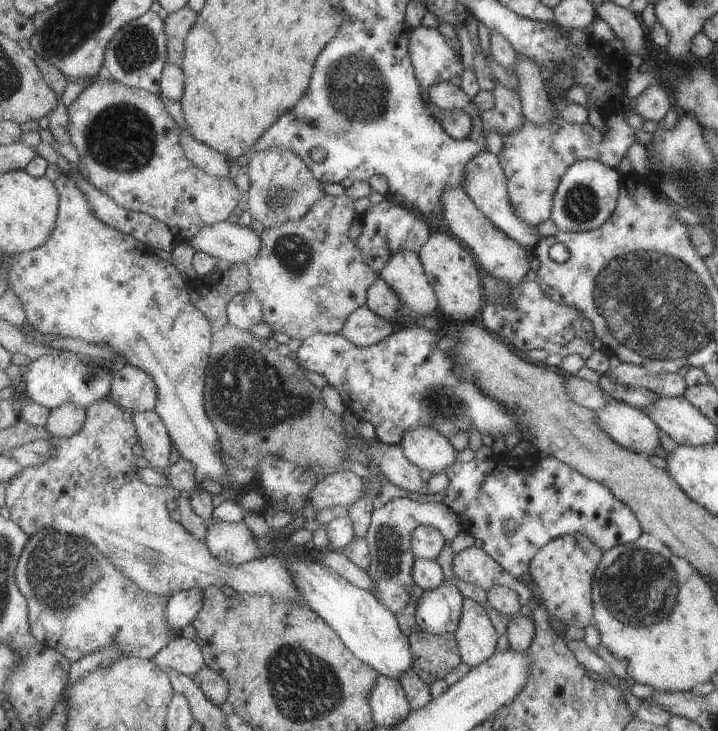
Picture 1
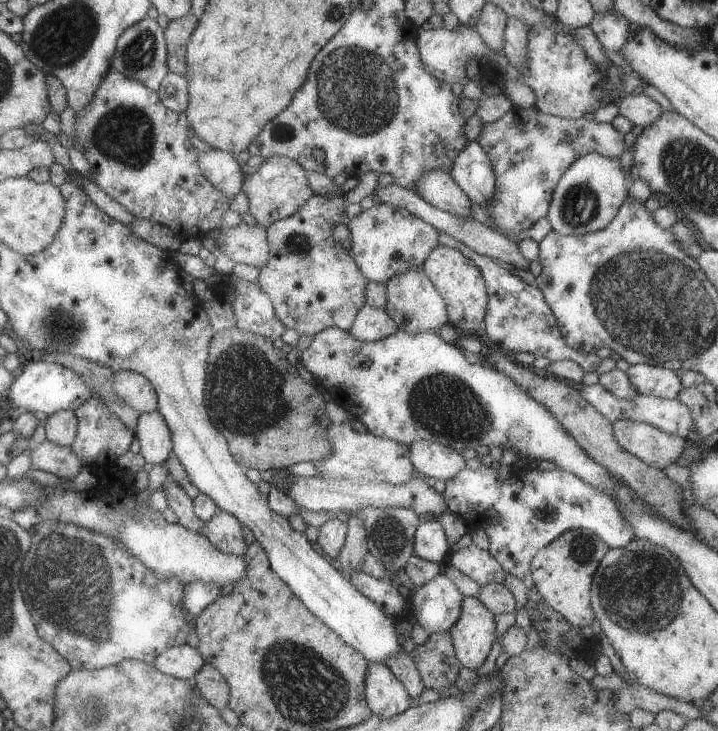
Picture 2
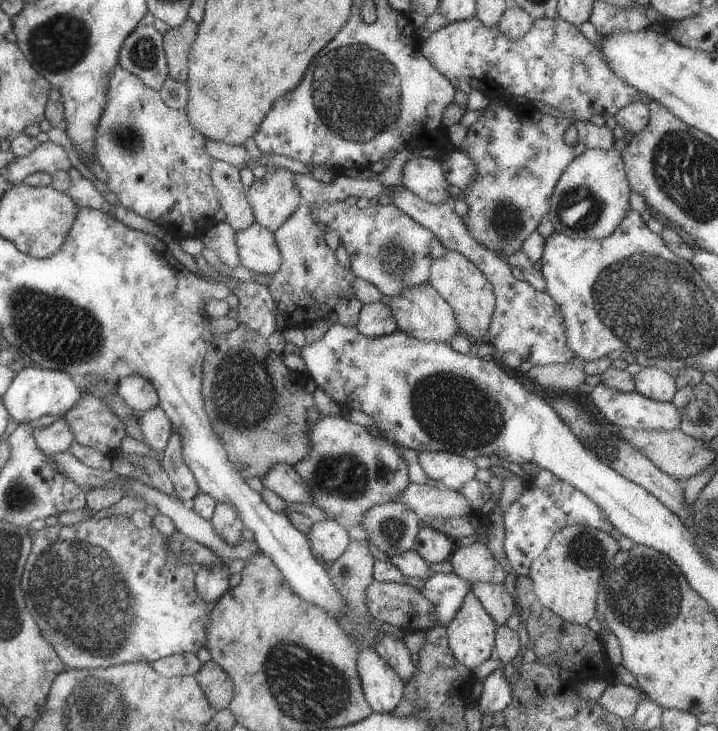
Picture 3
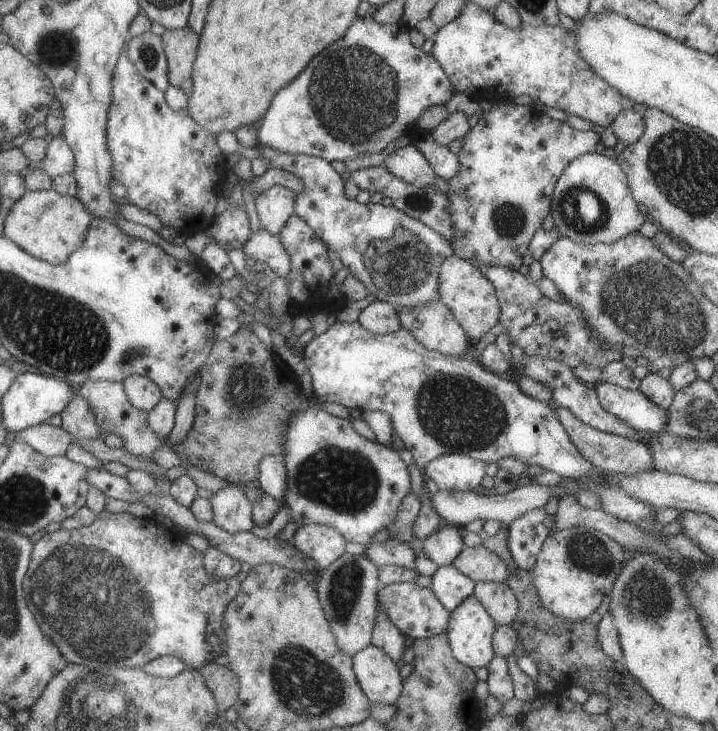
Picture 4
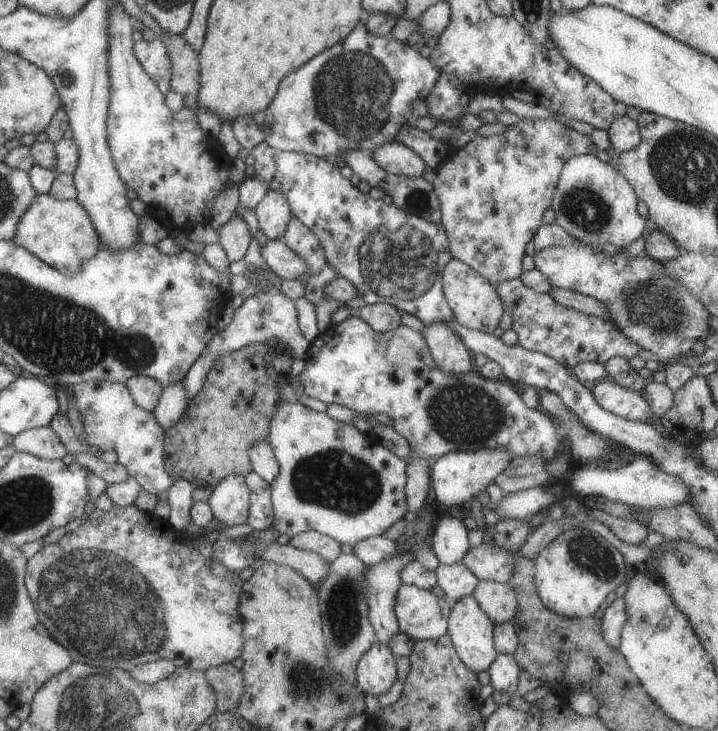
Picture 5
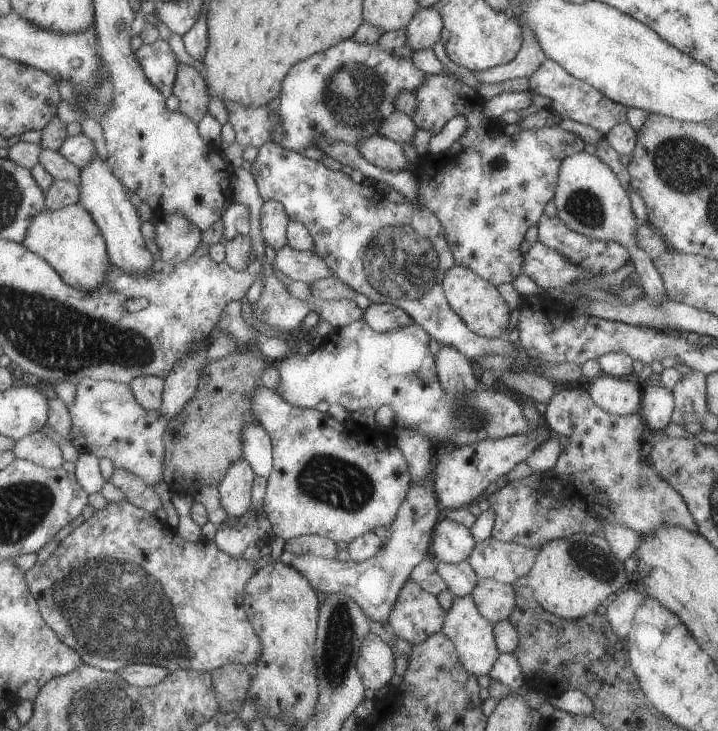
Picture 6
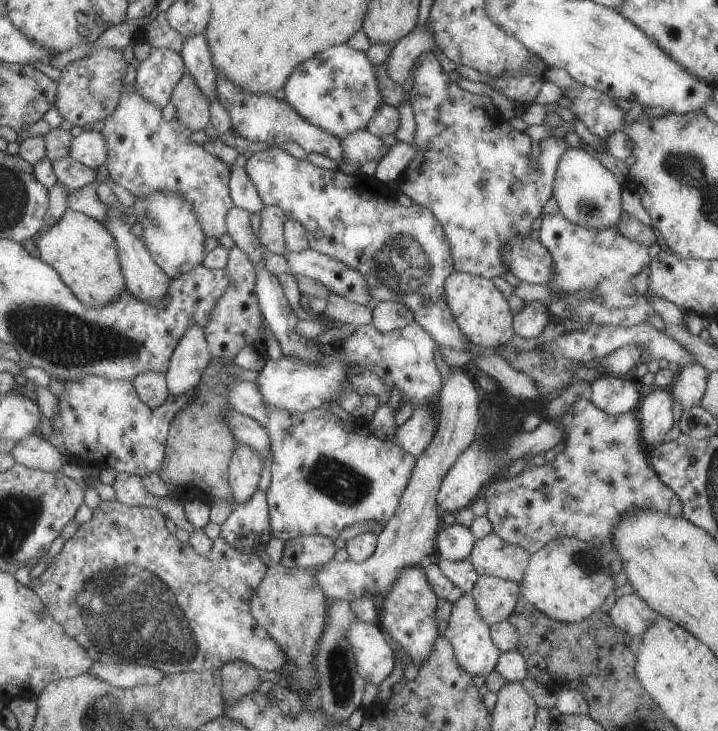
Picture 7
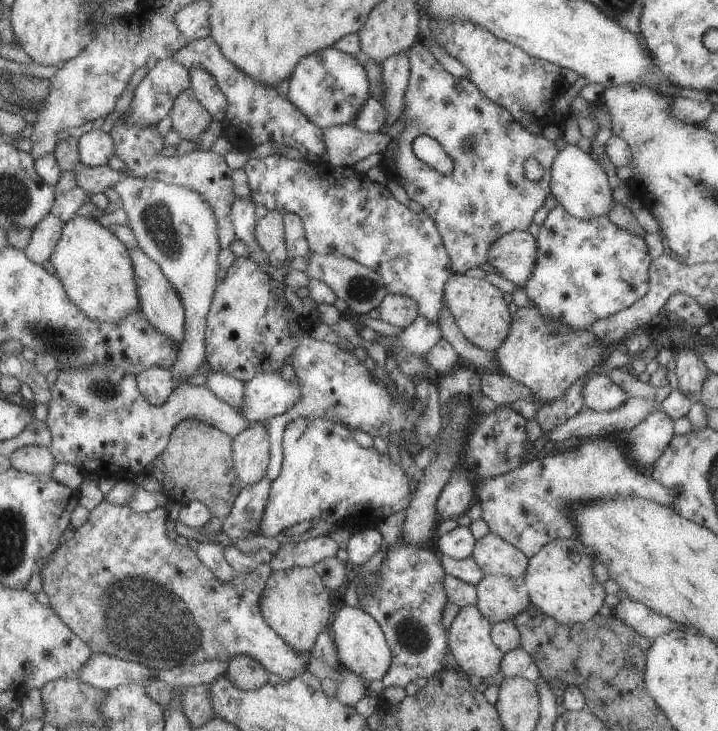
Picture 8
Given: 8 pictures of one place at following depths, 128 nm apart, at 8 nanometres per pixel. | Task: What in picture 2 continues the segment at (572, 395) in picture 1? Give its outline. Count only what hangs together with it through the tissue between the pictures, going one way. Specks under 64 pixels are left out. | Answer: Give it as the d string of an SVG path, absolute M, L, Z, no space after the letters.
M599 383L594 385L585 385L580 390L581 396L595 410L602 414L610 423L616 420L630 420L636 423L645 423L670 435L677 435L686 439L688 432L692 431L692 418L689 409L681 404L677 399L660 399L647 395L635 395L630 399L618 399L611 394L606 388L603 388Z

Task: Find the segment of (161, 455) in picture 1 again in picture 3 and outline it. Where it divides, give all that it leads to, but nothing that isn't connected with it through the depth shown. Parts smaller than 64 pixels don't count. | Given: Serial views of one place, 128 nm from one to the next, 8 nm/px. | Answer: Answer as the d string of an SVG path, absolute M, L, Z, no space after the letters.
M157 405L139 413L137 419L144 443L151 450L150 455L155 456L163 451L173 428L162 408Z

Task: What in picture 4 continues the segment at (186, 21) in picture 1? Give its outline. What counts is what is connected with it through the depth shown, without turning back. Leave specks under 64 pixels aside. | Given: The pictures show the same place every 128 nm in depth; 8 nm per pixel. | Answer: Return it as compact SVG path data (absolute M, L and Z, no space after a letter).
M187 26L182 29L165 29L160 37L168 66L168 83L180 88L189 97L198 36Z

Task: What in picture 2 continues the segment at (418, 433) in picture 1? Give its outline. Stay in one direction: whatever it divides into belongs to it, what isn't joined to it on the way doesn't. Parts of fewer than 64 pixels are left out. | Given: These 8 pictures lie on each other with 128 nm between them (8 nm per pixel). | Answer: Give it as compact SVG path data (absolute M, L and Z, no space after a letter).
M419 439L413 441L408 449L411 464L420 476L431 476L445 482L466 468L461 453L455 452L451 447Z

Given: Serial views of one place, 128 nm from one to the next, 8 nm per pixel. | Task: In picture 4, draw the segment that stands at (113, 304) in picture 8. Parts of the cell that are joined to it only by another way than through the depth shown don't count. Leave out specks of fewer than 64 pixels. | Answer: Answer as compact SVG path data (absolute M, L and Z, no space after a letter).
M53 189L25 191L18 198L6 216L3 234L32 257L50 265L63 264L67 257L80 247L85 238L90 220L90 212L75 196L59 194Z

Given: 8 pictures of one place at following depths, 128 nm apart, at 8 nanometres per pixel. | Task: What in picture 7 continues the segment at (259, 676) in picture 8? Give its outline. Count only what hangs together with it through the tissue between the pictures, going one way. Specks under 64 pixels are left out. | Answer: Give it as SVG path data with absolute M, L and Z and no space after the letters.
M240 660L229 661L219 670L222 680L221 694L225 704L236 703L242 696L257 691L257 669Z

